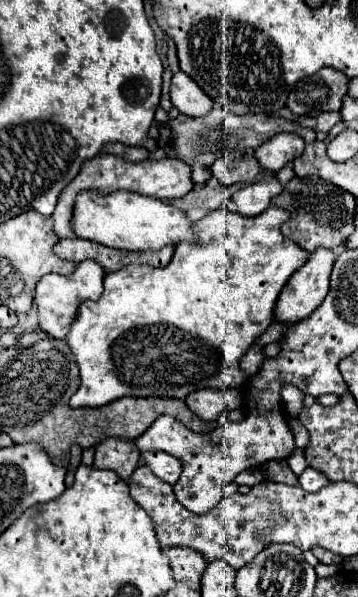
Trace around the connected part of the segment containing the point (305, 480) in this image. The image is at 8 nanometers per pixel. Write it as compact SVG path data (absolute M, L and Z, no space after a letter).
M306 467L304 473L298 477L298 483L304 487L304 491L310 491L310 493L316 493L318 489L322 489L324 485L330 483L330 479L322 473L322 471L316 471L316 469L310 469Z

